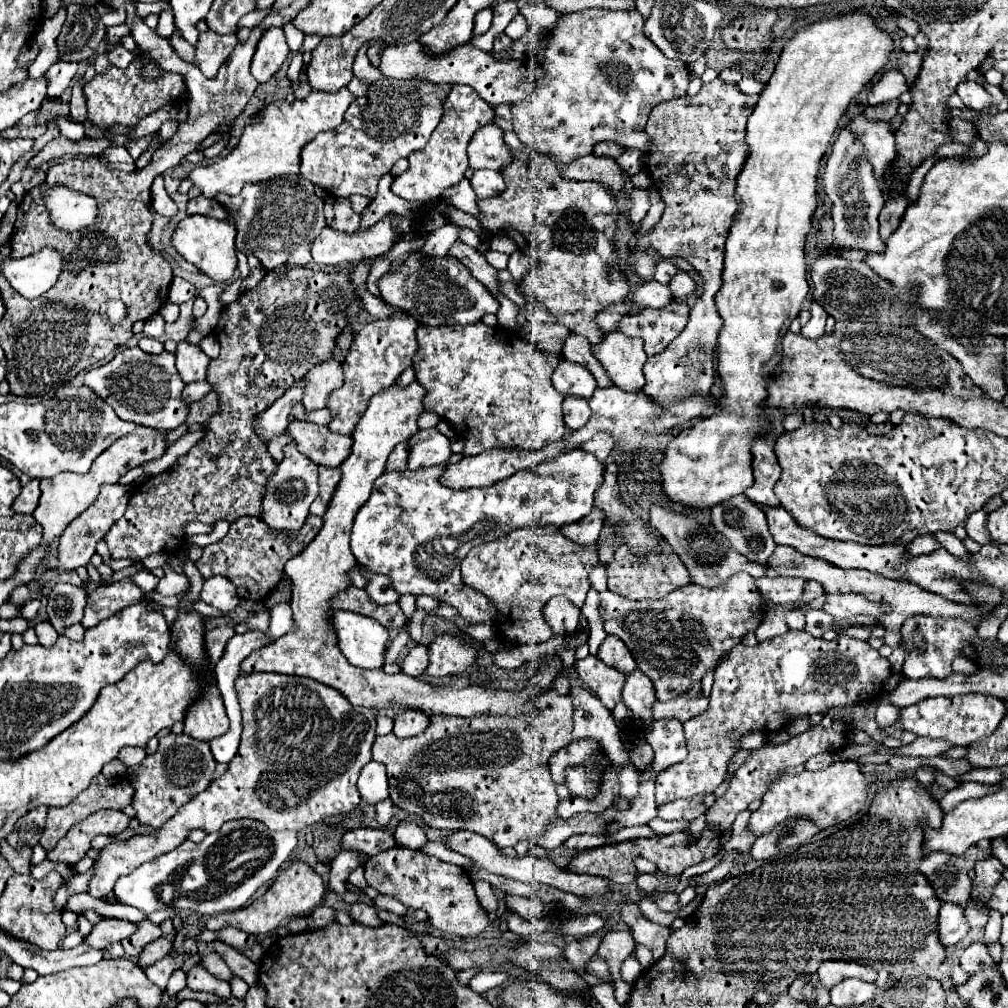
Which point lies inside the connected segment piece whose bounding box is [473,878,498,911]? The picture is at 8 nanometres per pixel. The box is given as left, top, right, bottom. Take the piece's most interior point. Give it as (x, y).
(488, 900)

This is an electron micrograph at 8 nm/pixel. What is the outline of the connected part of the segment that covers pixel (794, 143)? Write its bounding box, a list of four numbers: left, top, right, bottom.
[659,9,895,511]

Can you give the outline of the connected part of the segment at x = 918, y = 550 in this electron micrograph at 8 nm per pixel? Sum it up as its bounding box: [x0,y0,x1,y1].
[907,535,939,557]

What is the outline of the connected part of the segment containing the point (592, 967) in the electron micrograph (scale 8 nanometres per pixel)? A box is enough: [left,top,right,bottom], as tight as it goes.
[587,955,613,983]

